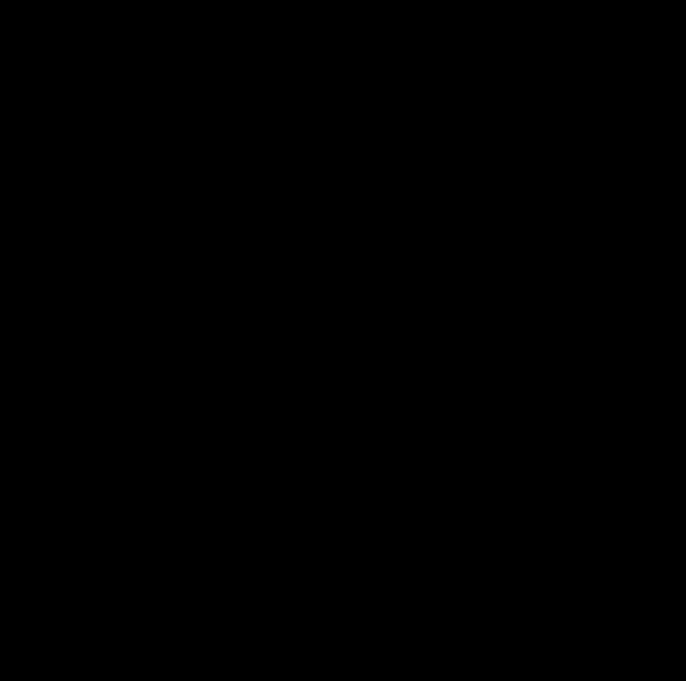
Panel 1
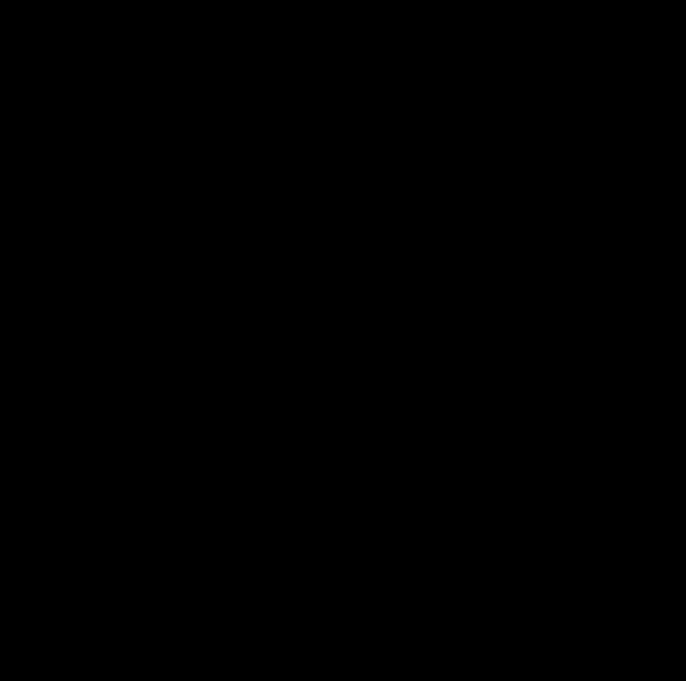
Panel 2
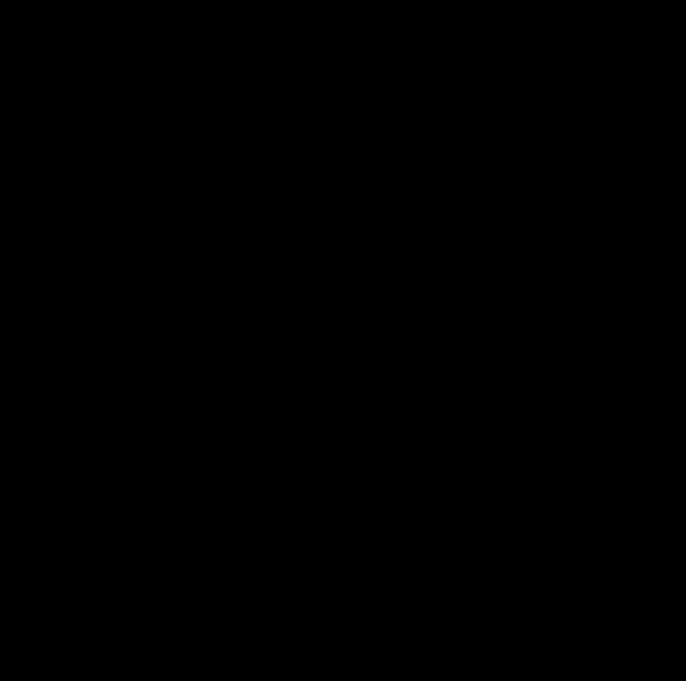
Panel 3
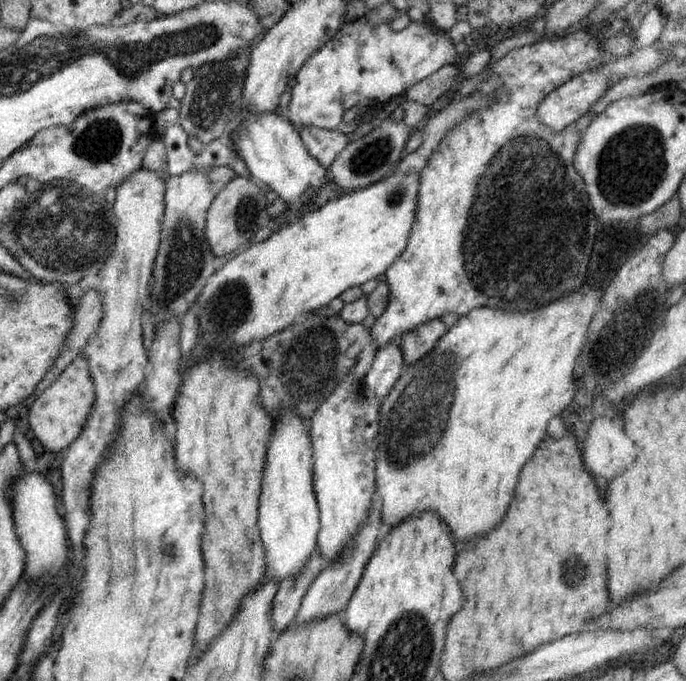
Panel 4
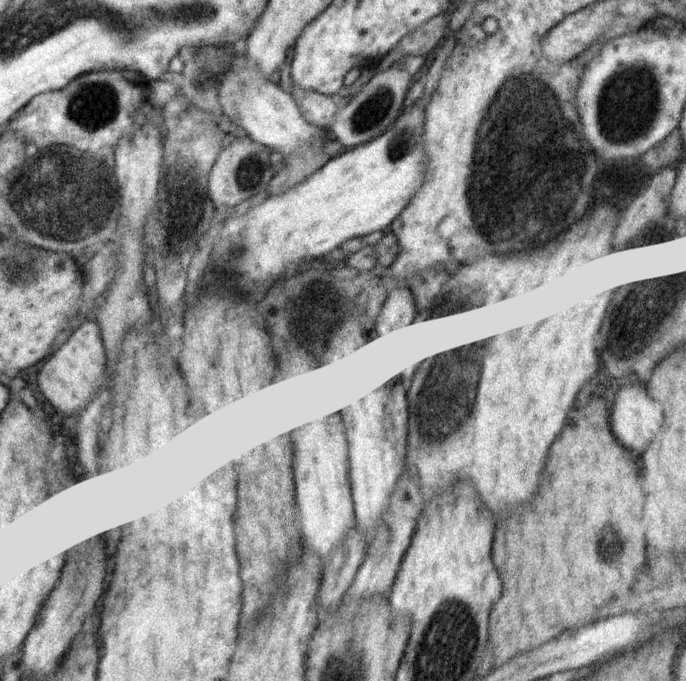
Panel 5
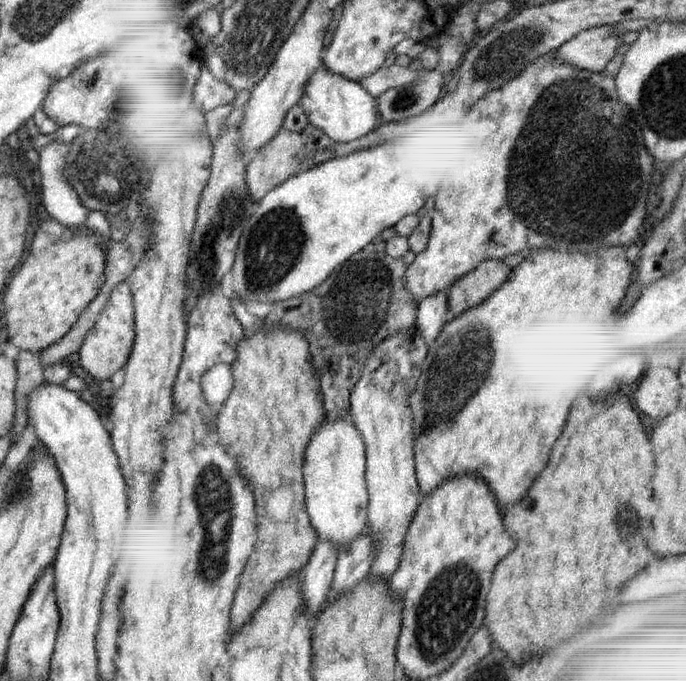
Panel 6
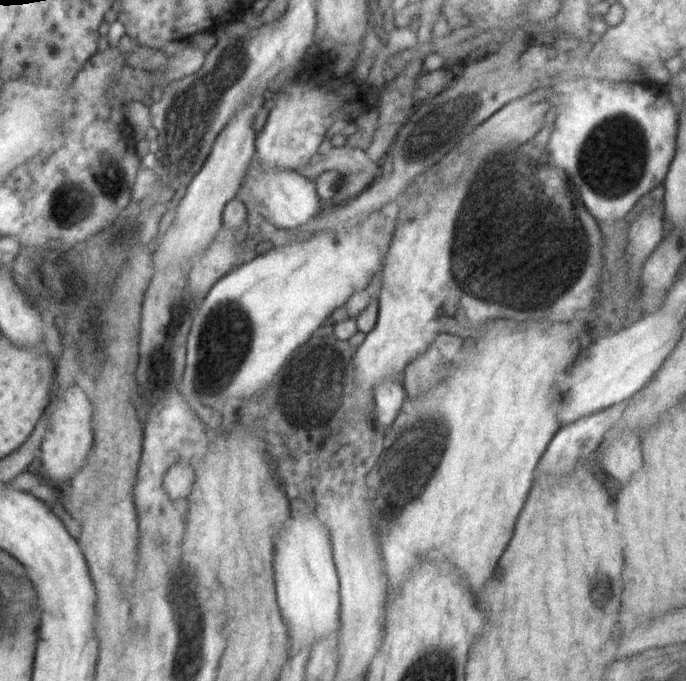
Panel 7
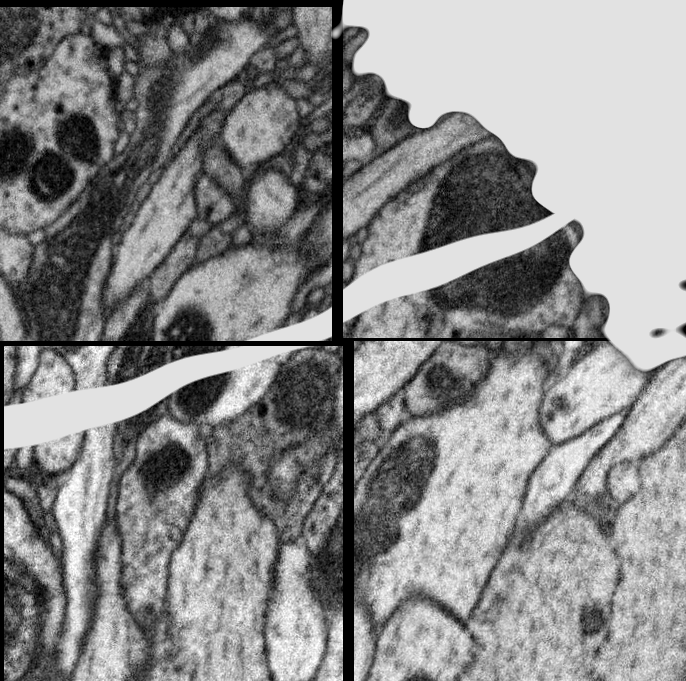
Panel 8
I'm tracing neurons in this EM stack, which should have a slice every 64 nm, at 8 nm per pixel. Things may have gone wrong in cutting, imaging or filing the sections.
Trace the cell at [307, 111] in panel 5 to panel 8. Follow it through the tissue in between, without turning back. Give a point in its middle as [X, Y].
[362, 150]

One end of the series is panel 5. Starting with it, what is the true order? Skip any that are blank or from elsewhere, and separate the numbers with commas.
5, 4, 6, 7, 8

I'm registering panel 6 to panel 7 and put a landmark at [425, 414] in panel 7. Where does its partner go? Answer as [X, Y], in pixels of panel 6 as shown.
[468, 339]

